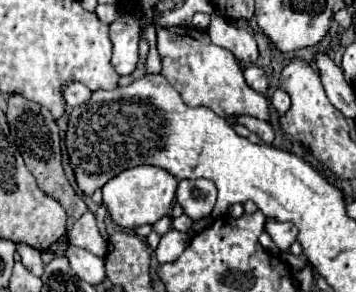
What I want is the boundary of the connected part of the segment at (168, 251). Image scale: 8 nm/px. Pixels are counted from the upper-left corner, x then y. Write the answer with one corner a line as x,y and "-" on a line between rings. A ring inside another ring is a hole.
170,229
166,235
160,237
160,243
156,247
156,257
160,263
174,261
186,249
186,245
188,245
188,235
176,229

